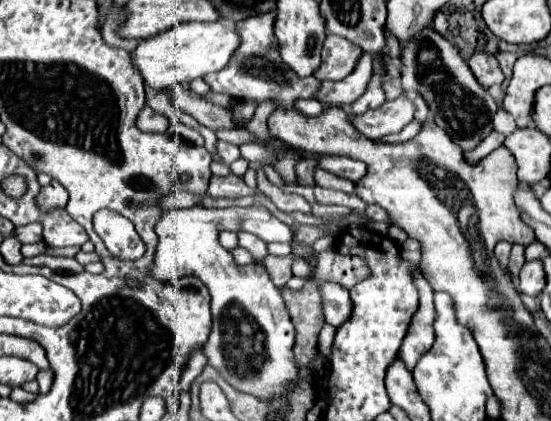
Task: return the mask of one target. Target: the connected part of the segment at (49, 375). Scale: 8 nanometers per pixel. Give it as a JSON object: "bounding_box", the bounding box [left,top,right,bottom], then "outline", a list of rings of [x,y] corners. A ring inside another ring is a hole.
{"bounding_box":[37,369,53,395],"outline":[[[47,369],[47,371],[39,373],[37,375],[37,383],[39,383],[39,395],[45,395],[51,389],[51,385],[53,385],[53,371]]]}

